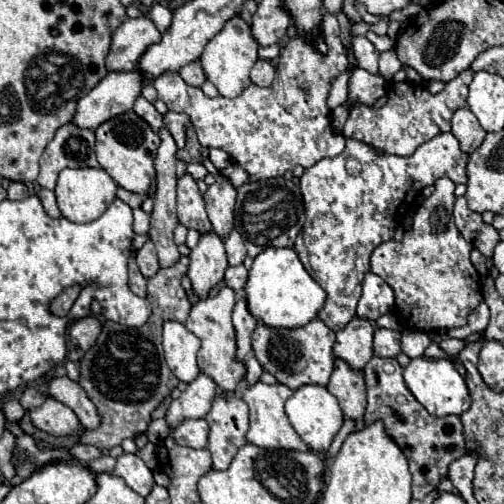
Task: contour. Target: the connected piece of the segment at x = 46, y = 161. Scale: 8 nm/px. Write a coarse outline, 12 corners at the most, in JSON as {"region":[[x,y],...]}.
{"region":[[63,125],[41,155],[37,183],[65,167],[99,167],[95,133]]}

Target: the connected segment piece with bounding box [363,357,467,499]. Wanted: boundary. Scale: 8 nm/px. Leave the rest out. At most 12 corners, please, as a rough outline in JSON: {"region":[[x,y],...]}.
{"region":[[397,359],[365,369],[365,425],[383,421],[423,499],[467,453],[457,415],[413,397]]}

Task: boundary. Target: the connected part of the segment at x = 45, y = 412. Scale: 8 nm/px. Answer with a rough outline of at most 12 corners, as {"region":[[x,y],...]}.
{"region":[[47,397],[31,411],[37,429],[73,435],[81,423],[73,409]]}

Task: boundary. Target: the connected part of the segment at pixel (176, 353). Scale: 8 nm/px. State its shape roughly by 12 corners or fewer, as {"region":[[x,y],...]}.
{"region":[[177,321],[163,323],[165,361],[179,381],[199,375],[199,339]]}

